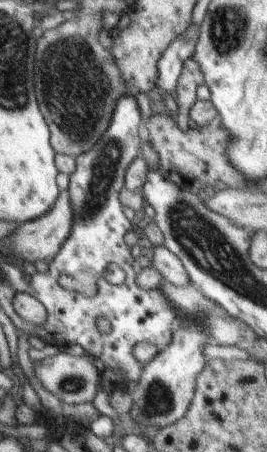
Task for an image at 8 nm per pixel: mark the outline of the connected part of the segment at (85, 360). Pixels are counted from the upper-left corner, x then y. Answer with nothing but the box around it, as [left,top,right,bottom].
[33,352,102,403]

